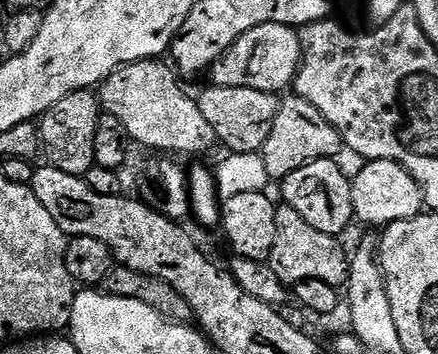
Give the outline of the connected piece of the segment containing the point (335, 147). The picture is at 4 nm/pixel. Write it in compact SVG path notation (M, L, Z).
M298 97L290 98L284 98L280 102L279 112L261 152L265 169L275 181L281 181L289 173L318 159L335 159L343 147L343 139L337 129L333 129L333 125L329 125L329 121L325 121L325 117L321 117L321 113L317 113L317 109L309 105L309 101Z

